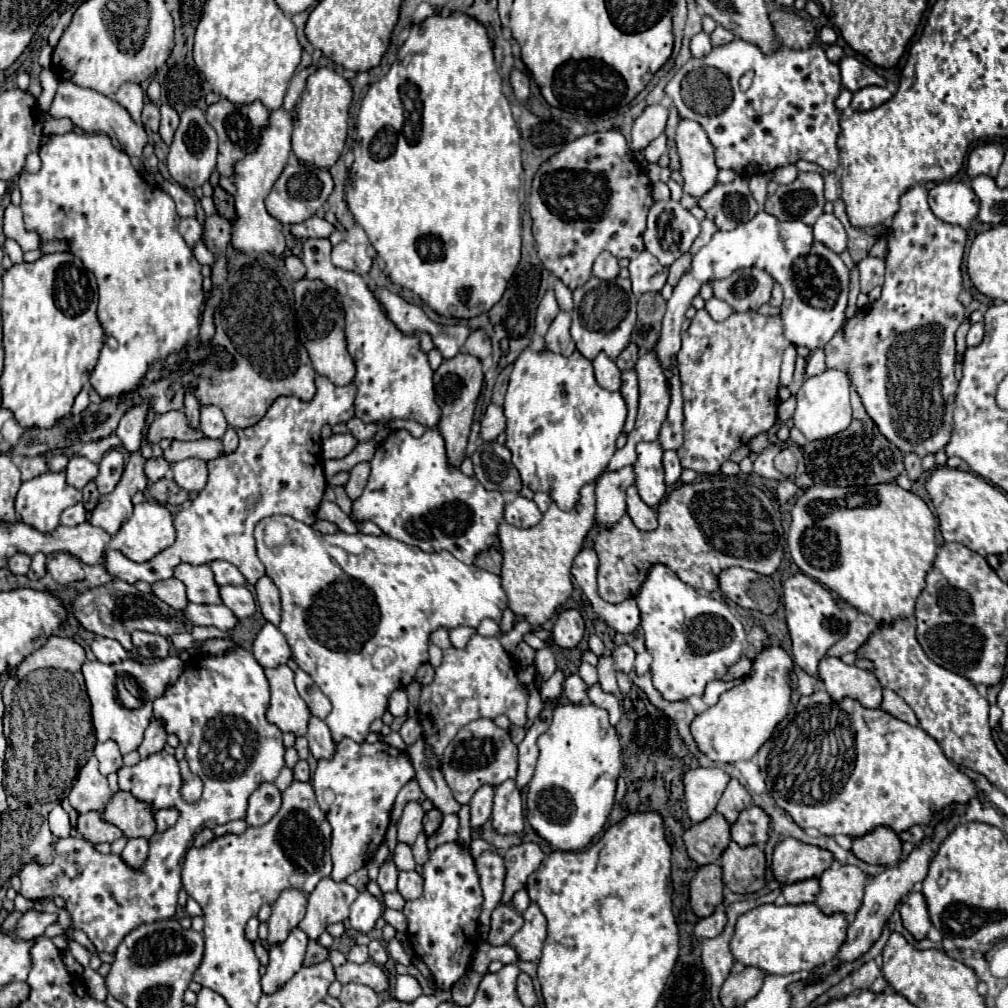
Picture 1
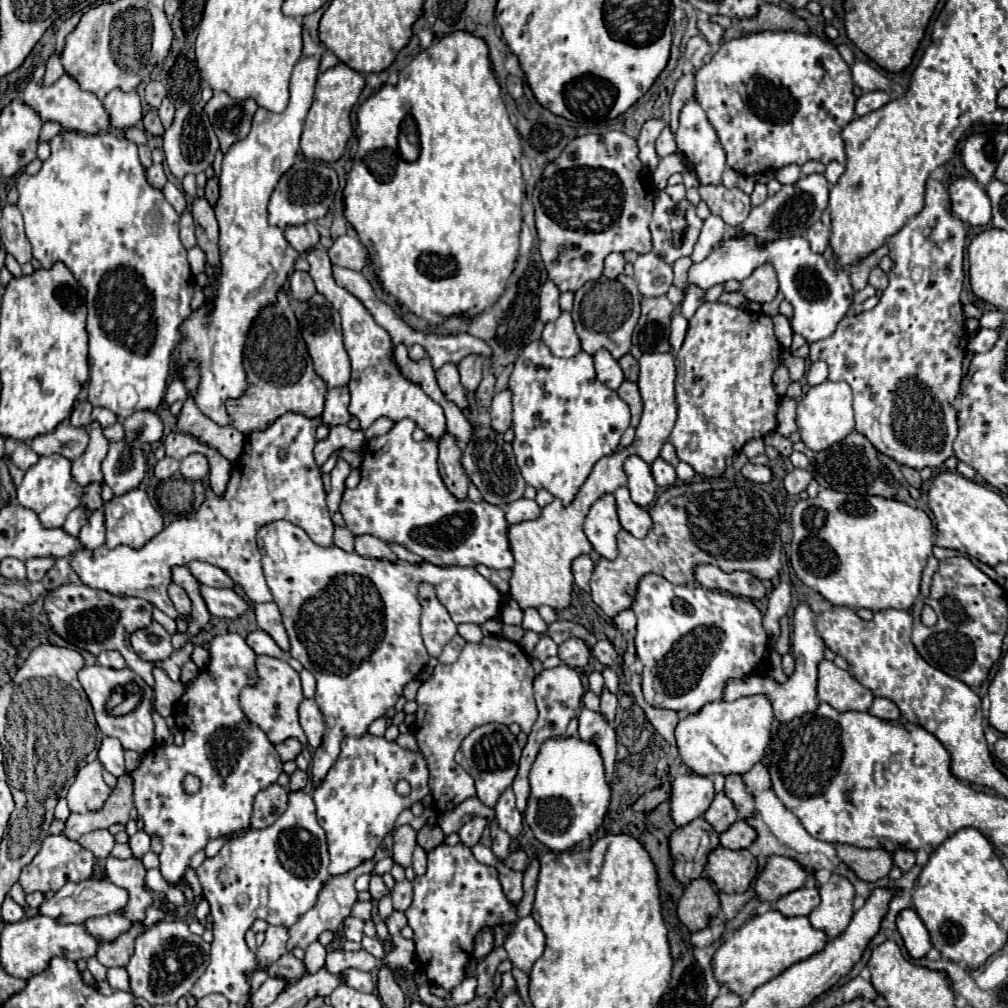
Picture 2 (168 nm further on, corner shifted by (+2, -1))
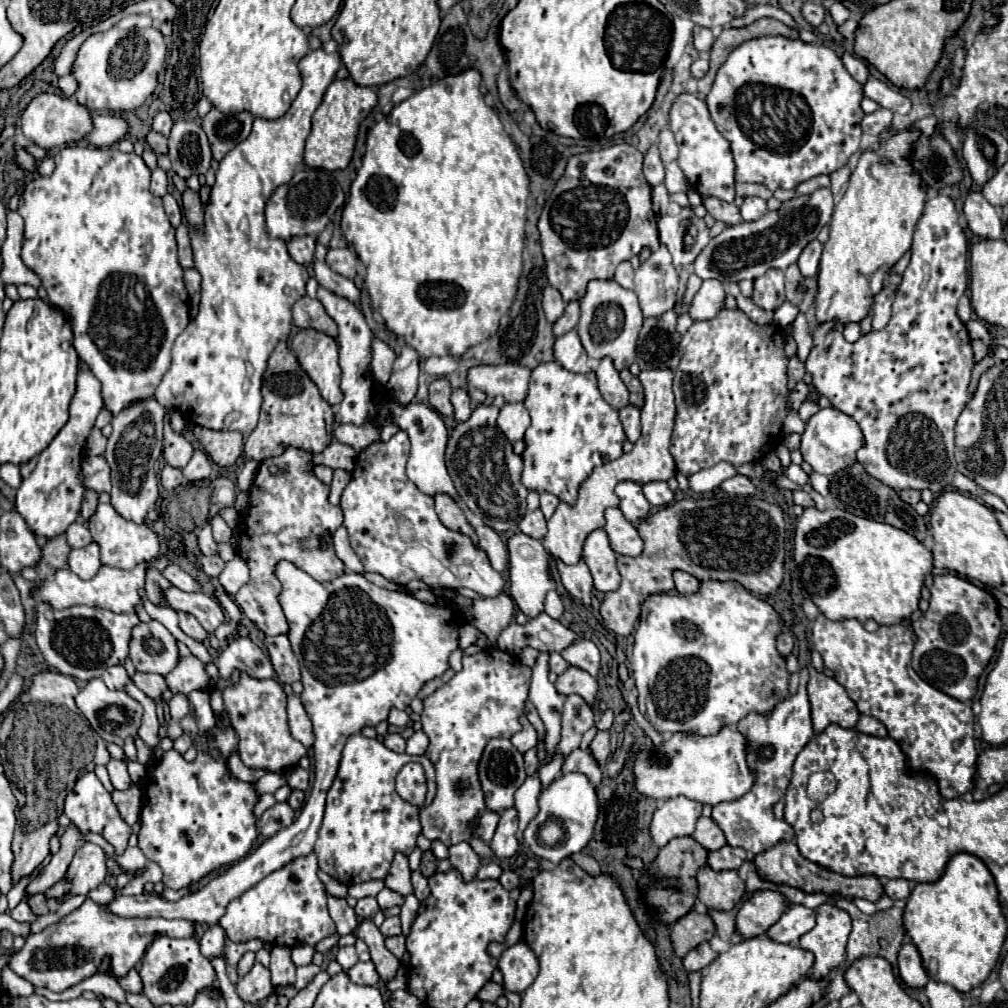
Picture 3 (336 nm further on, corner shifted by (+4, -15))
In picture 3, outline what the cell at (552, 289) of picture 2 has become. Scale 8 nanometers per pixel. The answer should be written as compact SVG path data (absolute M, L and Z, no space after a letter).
M547 286L543 290L543 310L545 310L545 318L549 324L555 324L555 320L559 320L559 316L565 310L565 302L559 290L555 290L553 286Z

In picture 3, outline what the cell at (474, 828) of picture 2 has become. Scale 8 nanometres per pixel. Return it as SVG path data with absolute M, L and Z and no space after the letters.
M459 842L459 844L449 846L449 860L451 860L453 868L457 868L463 876L463 880L467 880L467 882L475 878L475 872L481 866L479 854L467 842Z

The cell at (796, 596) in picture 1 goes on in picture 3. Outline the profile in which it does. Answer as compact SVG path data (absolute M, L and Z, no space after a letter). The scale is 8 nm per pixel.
M801 666L799 676L801 680L799 680L799 690L795 696L789 696L783 702L775 704L771 712L765 712L765 714L749 712L743 720L739 720L739 724L735 724L735 728L741 734L745 734L745 738L749 740L747 762L757 772L757 780L751 786L751 790L739 800L717 804L713 808L711 818L725 832L727 844L741 846L749 854L761 854L767 848L773 848L781 840L793 840L793 828L785 820L777 820L773 816L773 804L783 798L789 786L791 766L795 762L795 756L803 750L803 746L815 734L811 724L811 704L807 696L809 666Z

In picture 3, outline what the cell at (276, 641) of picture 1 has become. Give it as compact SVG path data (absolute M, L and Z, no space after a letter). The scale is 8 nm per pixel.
M249 638L233 640L217 658L217 668L221 678L227 678L227 672L233 672L233 670L247 672L249 676L255 676L255 678L273 676L273 666L269 656Z

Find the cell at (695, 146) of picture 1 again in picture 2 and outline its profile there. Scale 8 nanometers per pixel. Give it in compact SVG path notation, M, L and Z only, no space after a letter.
M697 100L687 102L681 108L681 116L679 116L679 128L675 132L675 140L677 140L677 148L679 152L685 156L687 168L693 170L699 178L701 184L721 184L723 172L727 168L727 160L725 160L725 150L717 138L715 128L711 126L705 110L701 108L701 104Z

